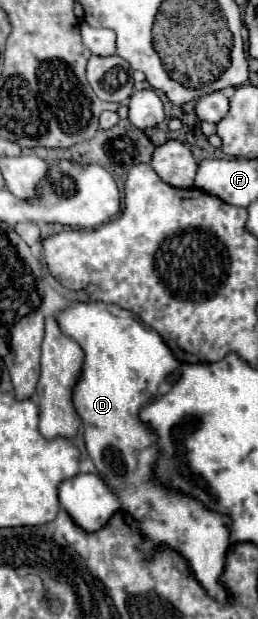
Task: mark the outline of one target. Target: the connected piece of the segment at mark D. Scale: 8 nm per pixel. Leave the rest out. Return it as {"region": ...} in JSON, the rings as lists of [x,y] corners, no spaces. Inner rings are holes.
{"region":[[[77,301],[57,313],[57,323],[67,337],[81,345],[85,353],[81,375],[73,387],[73,405],[85,427],[87,453],[93,459],[97,473],[105,475],[105,481],[121,497],[123,509],[139,521],[139,527],[145,535],[145,553],[151,553],[159,545],[167,545],[179,551],[187,559],[189,567],[193,567],[197,581],[211,595],[211,599],[215,599],[217,603],[229,603],[231,597],[227,597],[227,589],[221,585],[223,563],[229,549],[229,519],[207,511],[191,497],[185,497],[177,491],[165,491],[161,485],[151,483],[151,471],[157,459],[157,437],[137,417],[139,407],[144,406],[149,397],[157,395],[159,383],[163,383],[165,377],[179,367],[179,361],[173,357],[157,331],[143,325],[129,309],[117,305],[109,305],[103,301]]]}

